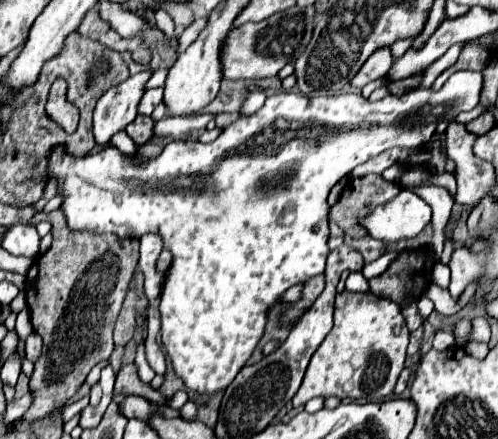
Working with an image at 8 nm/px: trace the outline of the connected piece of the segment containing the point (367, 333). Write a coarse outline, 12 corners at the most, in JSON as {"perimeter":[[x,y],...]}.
{"perimeter":[[336,295],[294,407],[384,399],[410,331],[394,301]]}

